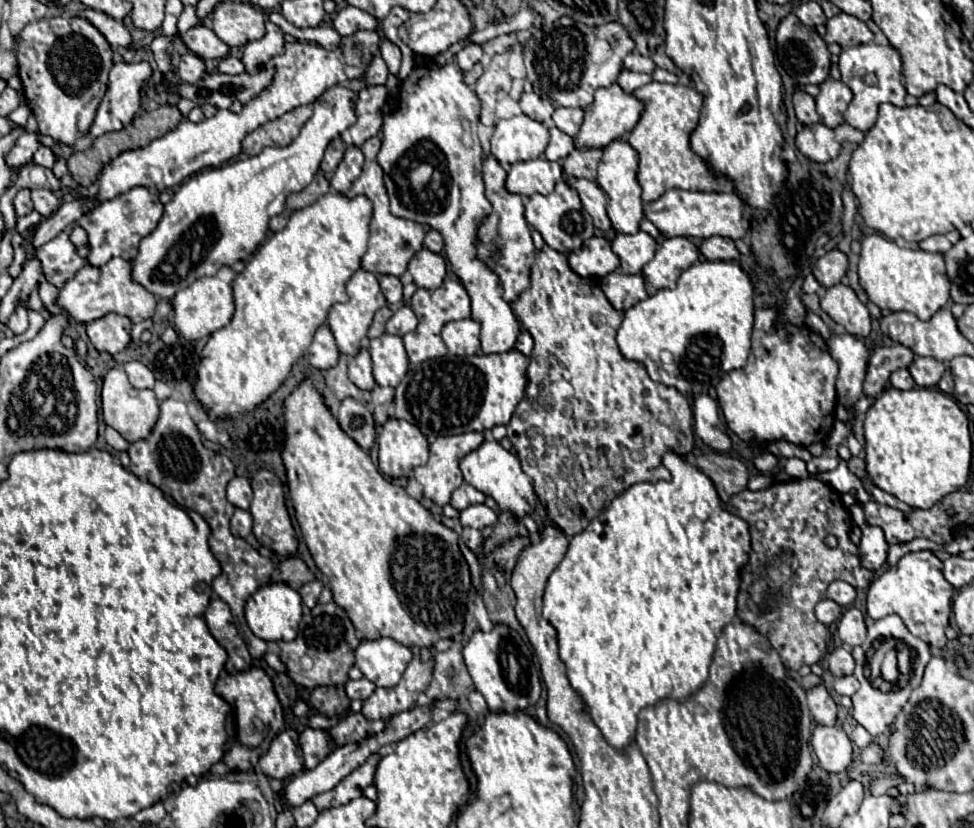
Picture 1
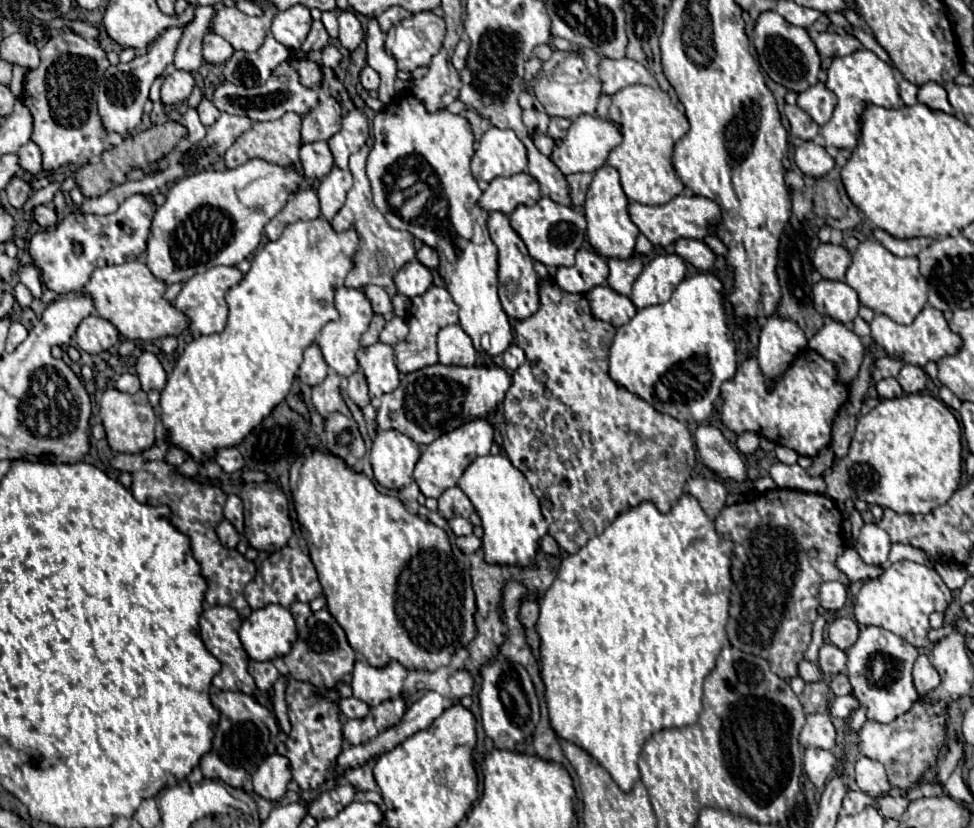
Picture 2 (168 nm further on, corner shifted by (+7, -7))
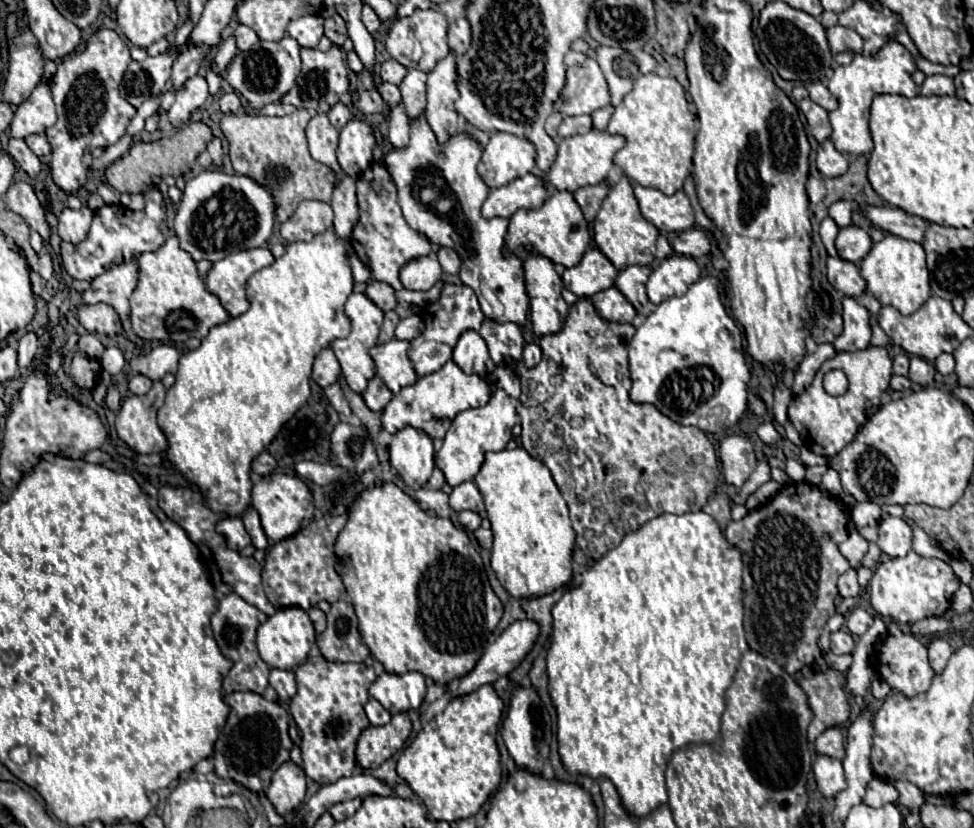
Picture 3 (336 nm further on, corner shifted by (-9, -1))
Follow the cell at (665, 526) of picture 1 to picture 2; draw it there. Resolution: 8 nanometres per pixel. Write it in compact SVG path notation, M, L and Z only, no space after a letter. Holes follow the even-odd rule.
M682 493L680 499L672 505L668 513L660 513L652 501L642 501L640 505L622 511L602 535L592 537L578 553L564 555L560 569L556 573L554 583L548 587L542 605L540 617L536 623L540 635L540 673L546 685L546 703L550 711L550 725L556 735L562 739L574 741L582 749L586 749L598 763L612 775L612 779L620 785L622 791L630 791L640 777L638 773L638 753L644 741L666 727L686 727L694 725L702 711L702 683L704 677L714 669L716 657L724 645L728 645L726 637L726 621L728 621L728 601L730 601L730 557L732 557L732 541L720 537L714 529L712 519L704 513L700 503Z

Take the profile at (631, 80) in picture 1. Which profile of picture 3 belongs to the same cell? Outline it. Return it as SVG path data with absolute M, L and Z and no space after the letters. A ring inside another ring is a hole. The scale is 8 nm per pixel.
M612 105L594 111L594 113L592 113L592 127L594 127L594 129L604 129L604 127L608 125L608 119L610 119L612 111L614 111Z

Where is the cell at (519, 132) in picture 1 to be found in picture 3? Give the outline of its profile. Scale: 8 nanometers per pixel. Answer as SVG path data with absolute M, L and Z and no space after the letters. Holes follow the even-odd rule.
M492 133L482 151L478 173L490 189L502 187L512 179L532 173L536 167L536 149L528 139L512 133Z

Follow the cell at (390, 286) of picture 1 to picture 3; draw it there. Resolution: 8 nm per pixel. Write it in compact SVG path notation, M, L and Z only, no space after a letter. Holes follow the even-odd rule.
M368 281L364 295L368 295L368 299L372 299L372 303L376 303L376 307L380 307L382 311L392 311L396 307L394 289L388 283Z

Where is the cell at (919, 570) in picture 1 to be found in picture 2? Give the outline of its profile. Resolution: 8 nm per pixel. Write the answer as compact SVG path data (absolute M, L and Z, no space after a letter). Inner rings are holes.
M898 561L892 563L878 579L870 579L862 585L854 603L854 617L860 625L876 625L888 629L914 647L932 647L928 641L928 617L932 613L944 613L948 603L952 601L950 589L944 585L936 569L914 563L914 561Z

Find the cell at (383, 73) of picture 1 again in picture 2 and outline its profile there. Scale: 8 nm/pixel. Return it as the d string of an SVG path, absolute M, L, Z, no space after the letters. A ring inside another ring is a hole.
M368 65L360 71L360 81L362 81L362 87L364 87L366 91L378 89L378 85L380 85L380 77L378 77L378 73L376 73L372 67L368 67Z

